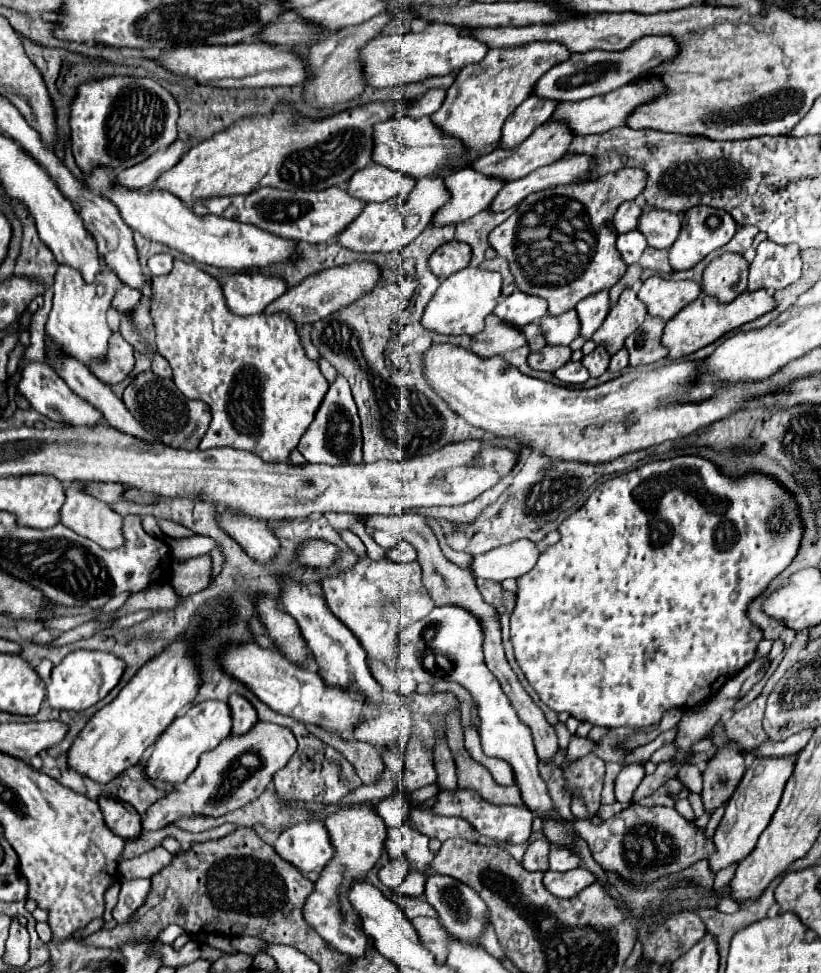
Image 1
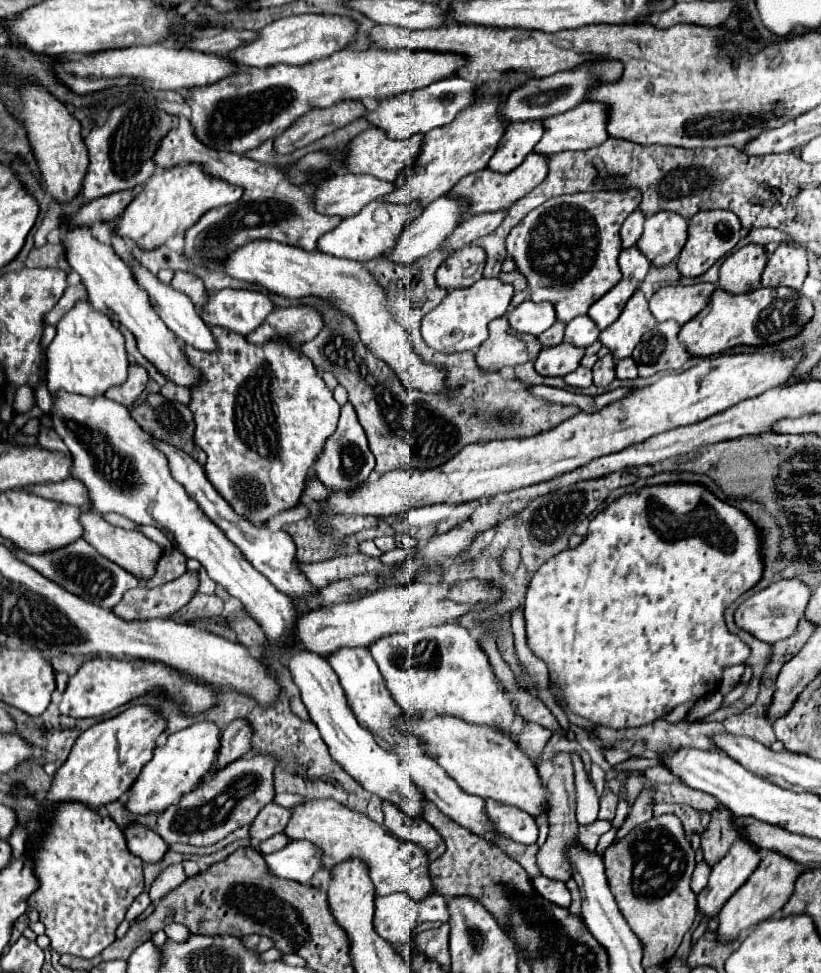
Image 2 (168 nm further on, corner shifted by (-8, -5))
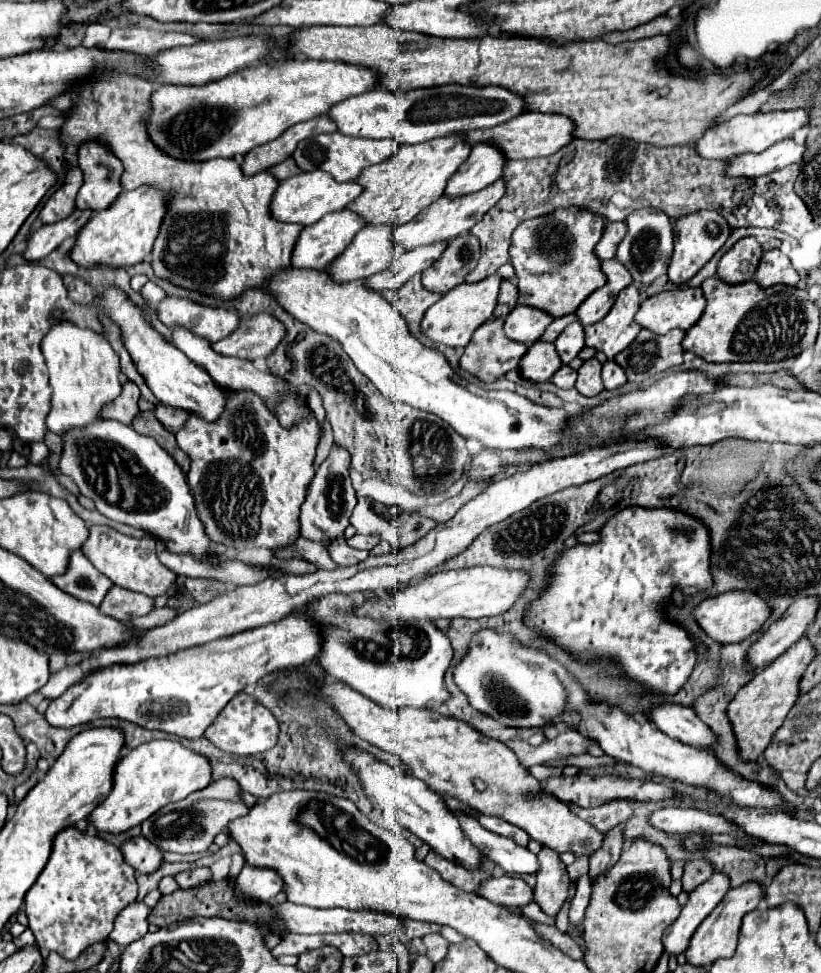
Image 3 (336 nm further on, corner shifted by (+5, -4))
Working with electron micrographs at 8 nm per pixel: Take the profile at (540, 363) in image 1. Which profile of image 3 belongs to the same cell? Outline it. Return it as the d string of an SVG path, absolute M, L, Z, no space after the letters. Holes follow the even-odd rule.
M534 342L528 346L526 356L520 360L520 374L530 382L546 382L562 366L562 360L548 342Z

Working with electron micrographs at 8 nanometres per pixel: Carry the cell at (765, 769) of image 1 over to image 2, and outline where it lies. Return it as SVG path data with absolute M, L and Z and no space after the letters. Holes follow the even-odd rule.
M737 837L727 857L711 869L709 883L697 897L699 913L703 917L715 917L725 901L751 877L751 873L759 865L759 859L761 857L755 847L747 845L747 841Z

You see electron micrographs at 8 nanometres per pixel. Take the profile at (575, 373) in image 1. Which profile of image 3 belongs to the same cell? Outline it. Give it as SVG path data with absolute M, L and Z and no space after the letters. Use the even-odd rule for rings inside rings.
M562 366L550 380L552 380L558 388L574 388L576 370L572 370L570 366Z

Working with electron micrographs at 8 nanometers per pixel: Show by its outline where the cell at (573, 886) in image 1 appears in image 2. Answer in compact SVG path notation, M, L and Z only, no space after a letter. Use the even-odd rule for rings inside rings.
M543 875L533 877L531 883L533 883L533 889L535 889L543 899L547 899L547 901L559 905L559 907L569 907L569 905L571 905L571 893L569 893L569 889L567 889L563 883L551 881L551 879L543 877Z

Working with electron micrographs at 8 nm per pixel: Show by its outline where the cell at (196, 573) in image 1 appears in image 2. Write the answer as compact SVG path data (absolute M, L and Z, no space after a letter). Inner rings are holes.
M187 571L183 577L153 589L135 587L123 595L123 599L113 607L113 611L127 621L157 617L165 619L179 611L183 605L187 605L187 601L191 601L191 597L197 593L197 585L197 573Z

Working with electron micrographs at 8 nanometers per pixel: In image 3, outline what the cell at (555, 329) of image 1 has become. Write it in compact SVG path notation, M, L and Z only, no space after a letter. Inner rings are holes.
M578 320L574 324L568 324L554 344L556 344L556 350L562 358L562 362L568 364L584 348L584 328L582 328L582 324Z

